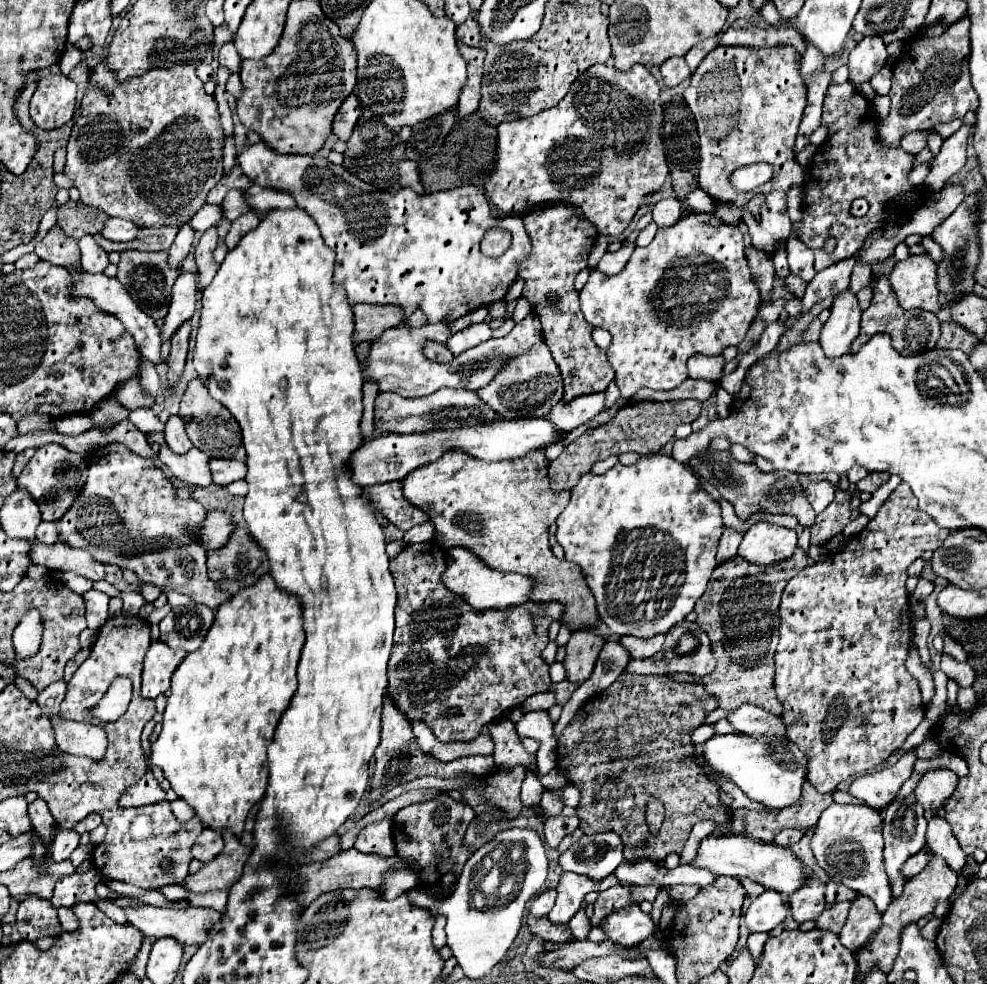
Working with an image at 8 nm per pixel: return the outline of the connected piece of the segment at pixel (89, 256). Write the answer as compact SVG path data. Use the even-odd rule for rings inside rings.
M84 235L80 239L80 251L82 251L82 265L86 273L102 273L108 265L108 253L96 245L92 235Z

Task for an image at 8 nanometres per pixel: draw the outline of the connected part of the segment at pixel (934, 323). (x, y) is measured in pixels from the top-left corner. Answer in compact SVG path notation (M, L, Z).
M878 275L874 281L874 295L872 295L872 303L866 311L862 311L862 325L860 325L860 335L858 339L854 339L854 343L850 345L850 351L858 351L874 333L888 333L894 341L894 349L900 351L902 355L916 355L916 353L924 353L928 349L934 349L938 335L940 335L940 321L934 313L928 311L906 311L902 307L898 307L898 301L894 299L894 291L888 283L886 275Z

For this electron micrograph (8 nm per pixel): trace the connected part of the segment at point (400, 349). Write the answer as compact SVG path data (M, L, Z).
M528 313L502 339L488 339L482 345L456 355L456 359L452 359L450 363L444 363L444 365L426 359L420 349L424 339L426 337L430 339L430 335L432 333L426 327L414 329L404 323L398 327L386 329L384 335L370 341L366 361L360 363L362 373L378 383L380 393L388 391L388 393L398 393L402 397L424 397L424 395L438 391L440 387L462 387L462 389L476 391L476 389L486 387L510 359L530 351L530 347L534 347L534 343L542 341L542 327L538 323L538 317L534 313Z

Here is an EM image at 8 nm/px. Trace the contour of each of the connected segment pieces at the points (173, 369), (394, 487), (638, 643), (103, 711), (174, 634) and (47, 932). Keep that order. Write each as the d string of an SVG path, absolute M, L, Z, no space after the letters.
M190 321L182 323L182 327L178 327L178 333L172 335L172 349L170 349L170 357L168 357L168 365L170 365L170 371L168 371L168 381L174 383L182 371L184 371L184 361L186 361L186 353L188 353L188 337L190 337Z
M398 481L374 485L374 487L364 487L362 497L366 501L370 501L376 509L380 509L382 515L402 531L408 531L416 525L430 521L422 509L410 505L404 499Z
M626 635L620 639L620 643L630 651L632 657L642 659L642 657L652 657L654 653L658 653L664 645L664 639L666 639L666 635L654 635L650 639L638 639L634 635Z
M126 676L117 677L99 704L90 709L90 715L94 715L100 721L114 721L126 713L130 699L132 699L130 679Z
M190 603L172 607L172 611L160 621L160 641L190 653L200 647L212 621L214 611L206 605Z
M28 895L18 907L16 929L20 931L22 939L34 941L40 949L48 949L54 933L60 931L56 909L50 901L38 899L38 895Z

